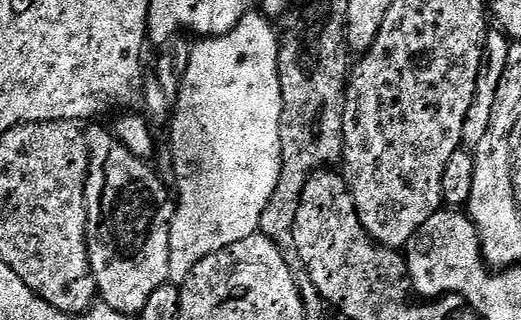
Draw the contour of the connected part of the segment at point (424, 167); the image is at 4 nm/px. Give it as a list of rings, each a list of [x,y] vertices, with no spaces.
[[[376,39],[371,50],[363,56],[364,63],[358,64],[357,67],[355,64],[354,70],[350,75],[348,96],[346,97],[346,109],[344,110],[344,153],[342,156],[342,174],[348,183],[348,191],[354,197],[356,212],[362,221],[362,225],[366,229],[366,233],[370,236],[370,238],[375,239],[376,242],[380,243],[382,246],[391,247],[393,249],[407,248],[408,244],[411,243],[412,238],[414,238],[414,236],[422,229],[422,225],[426,225],[426,221],[429,217],[432,216],[435,211],[441,210],[442,203],[440,203],[440,198],[444,195],[444,174],[448,171],[448,162],[455,157],[456,150],[461,150],[464,142],[464,126],[466,125],[466,117],[472,108],[472,102],[476,96],[476,86],[478,85],[478,81],[482,78],[480,66],[484,63],[484,51],[486,51],[486,41],[464,41],[464,45],[384,45],[384,43],[380,43]]]

